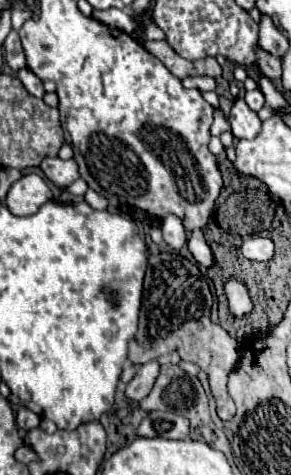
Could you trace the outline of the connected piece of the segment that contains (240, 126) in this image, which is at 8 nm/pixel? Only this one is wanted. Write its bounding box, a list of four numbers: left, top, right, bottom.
[228,98,262,138]

